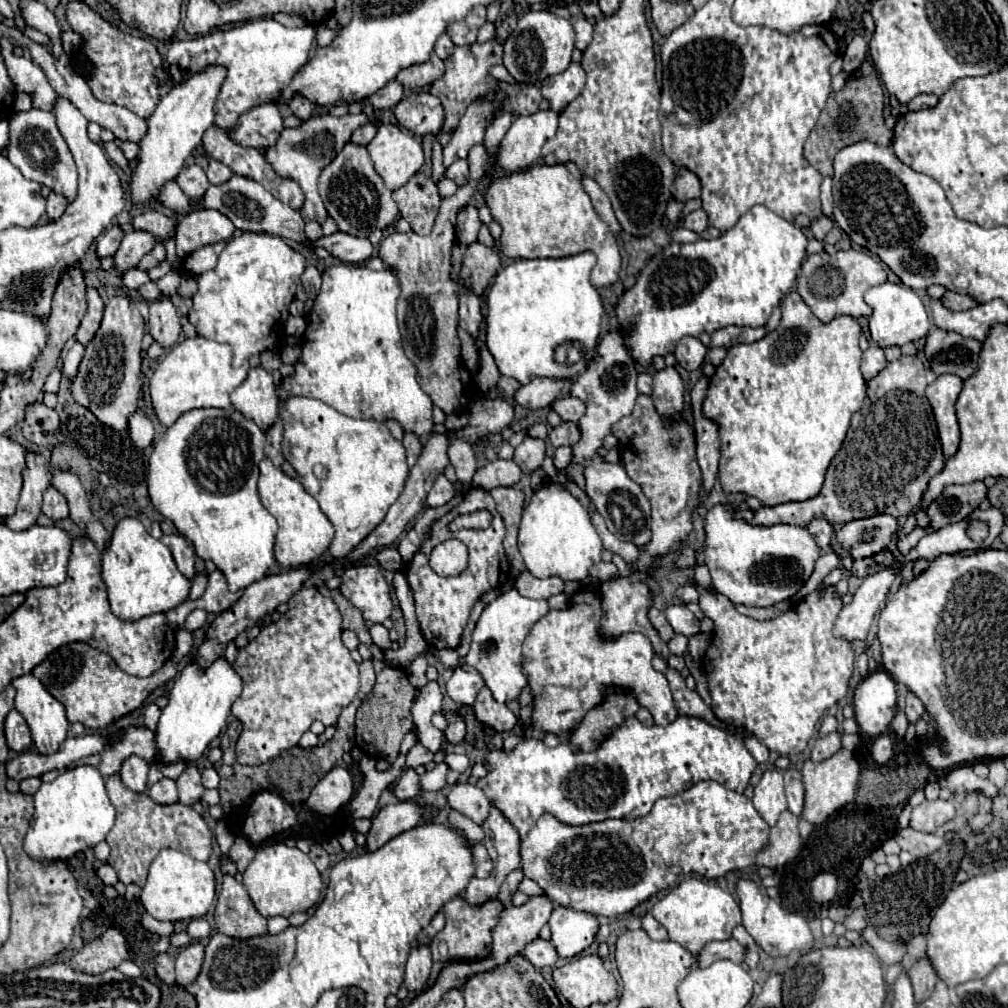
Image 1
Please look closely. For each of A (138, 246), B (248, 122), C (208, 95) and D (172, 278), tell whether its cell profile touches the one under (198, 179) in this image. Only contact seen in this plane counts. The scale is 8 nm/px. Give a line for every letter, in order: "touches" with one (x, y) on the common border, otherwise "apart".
A: apart
B: apart
C: touches (182, 170)
D: apart

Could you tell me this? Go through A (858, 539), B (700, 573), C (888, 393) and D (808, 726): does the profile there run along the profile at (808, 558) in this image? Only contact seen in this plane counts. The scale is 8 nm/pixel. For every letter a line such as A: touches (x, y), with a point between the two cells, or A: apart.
A: apart
B: touches (709, 574)
C: touches (778, 523)
D: touches (727, 597)

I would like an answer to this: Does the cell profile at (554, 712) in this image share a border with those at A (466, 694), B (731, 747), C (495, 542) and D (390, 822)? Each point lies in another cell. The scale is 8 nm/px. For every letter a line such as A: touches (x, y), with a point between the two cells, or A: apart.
A: apart
B: touches (667, 723)
C: apart
D: apart

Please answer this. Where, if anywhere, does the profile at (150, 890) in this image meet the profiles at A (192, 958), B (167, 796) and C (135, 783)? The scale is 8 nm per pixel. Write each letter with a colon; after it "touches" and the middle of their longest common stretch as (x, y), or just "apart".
A: apart
B: apart
C: apart

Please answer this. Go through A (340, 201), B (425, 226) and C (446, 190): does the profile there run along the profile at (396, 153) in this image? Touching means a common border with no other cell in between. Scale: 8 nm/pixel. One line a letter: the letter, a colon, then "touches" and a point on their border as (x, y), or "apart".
A: touches (377, 172)
B: touches (405, 183)
C: apart

